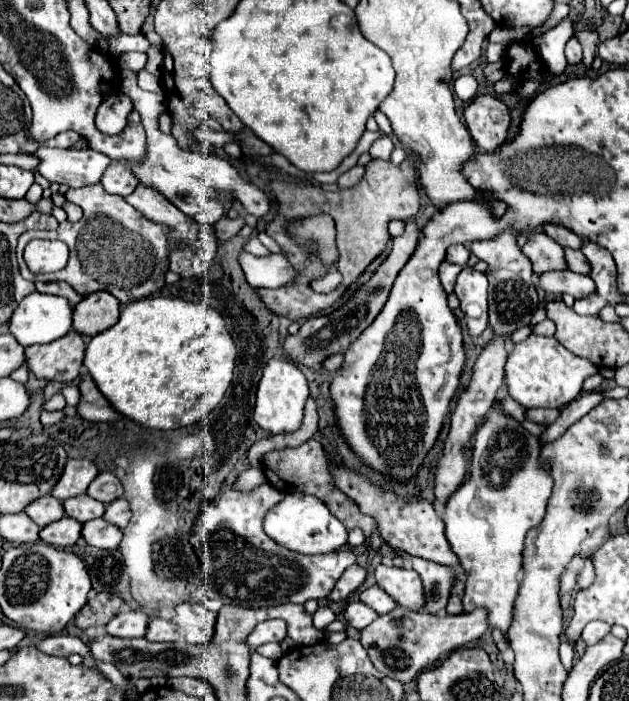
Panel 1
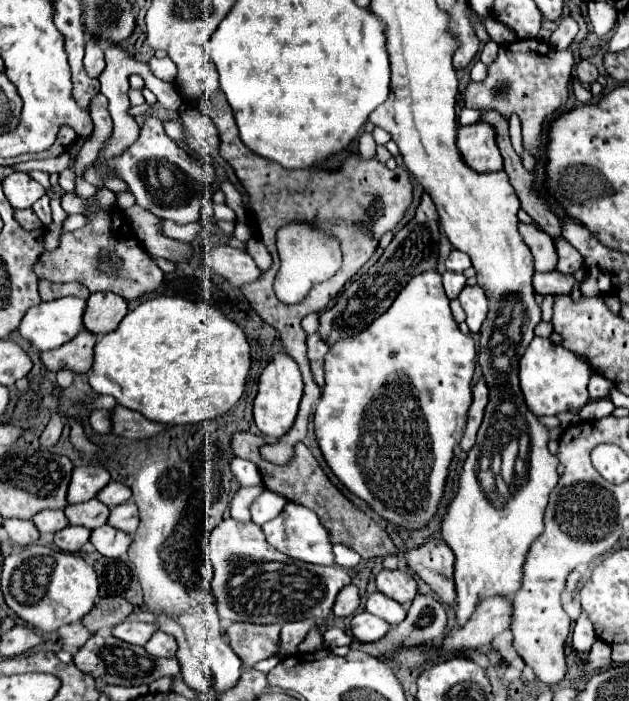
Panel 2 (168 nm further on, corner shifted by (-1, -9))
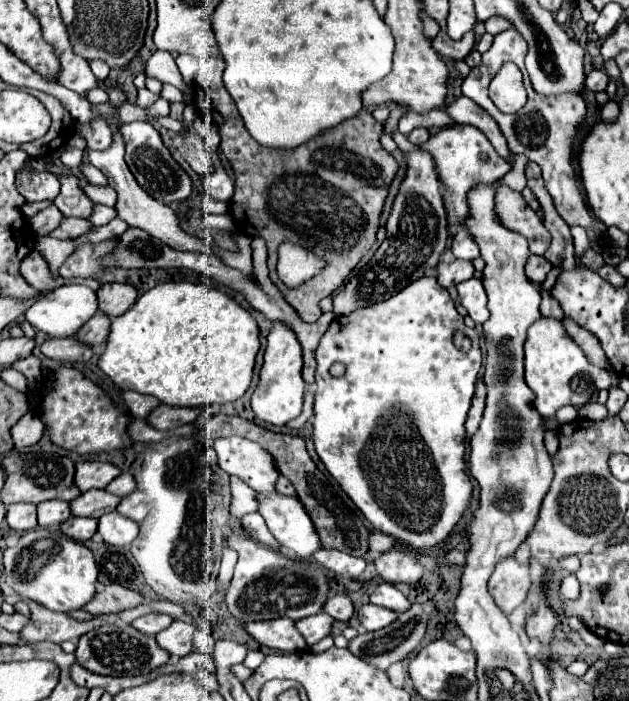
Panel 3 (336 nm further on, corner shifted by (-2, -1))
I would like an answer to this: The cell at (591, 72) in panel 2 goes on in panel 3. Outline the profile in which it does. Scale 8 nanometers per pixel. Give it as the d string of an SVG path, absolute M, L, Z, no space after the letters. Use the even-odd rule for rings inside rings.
M592 70L590 74L586 74L586 88L588 90L592 90L592 92L606 90L606 84L608 84L608 76L602 70Z

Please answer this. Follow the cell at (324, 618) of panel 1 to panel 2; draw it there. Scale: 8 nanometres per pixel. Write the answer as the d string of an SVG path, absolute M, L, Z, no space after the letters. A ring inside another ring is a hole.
M329 628L325 634L323 634L323 640L325 640L325 648L333 650L337 646L349 646L353 642L353 636L345 634L343 630L339 628Z

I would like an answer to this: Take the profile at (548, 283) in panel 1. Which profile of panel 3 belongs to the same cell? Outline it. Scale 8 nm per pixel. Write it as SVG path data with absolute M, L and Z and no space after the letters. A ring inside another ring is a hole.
M530 256L528 264L526 264L526 276L538 286L544 282L544 278L550 270L552 270L552 264L546 262L544 256Z

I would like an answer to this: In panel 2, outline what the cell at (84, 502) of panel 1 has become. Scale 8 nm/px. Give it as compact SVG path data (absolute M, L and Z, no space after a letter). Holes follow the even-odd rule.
M93 498L93 500L81 502L81 504L69 504L65 508L65 516L67 516L69 524L95 530L107 522L109 508L105 504L101 504L97 498Z

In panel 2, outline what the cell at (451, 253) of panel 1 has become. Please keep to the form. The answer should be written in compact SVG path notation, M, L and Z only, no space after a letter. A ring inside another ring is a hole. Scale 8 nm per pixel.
M453 248L453 250L451 250L451 254L449 254L449 258L445 260L445 266L447 266L447 270L463 272L463 270L467 270L467 268L471 266L471 260L469 260L469 256L467 256L465 252L461 252L461 250Z

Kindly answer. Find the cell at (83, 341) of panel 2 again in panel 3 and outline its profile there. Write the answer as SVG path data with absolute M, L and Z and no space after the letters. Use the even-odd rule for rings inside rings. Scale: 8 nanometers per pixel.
M96 312L94 318L90 318L80 330L76 336L76 340L80 340L82 344L90 346L90 348L96 348L96 346L102 346L106 342L106 336L110 332L110 318L102 312Z

